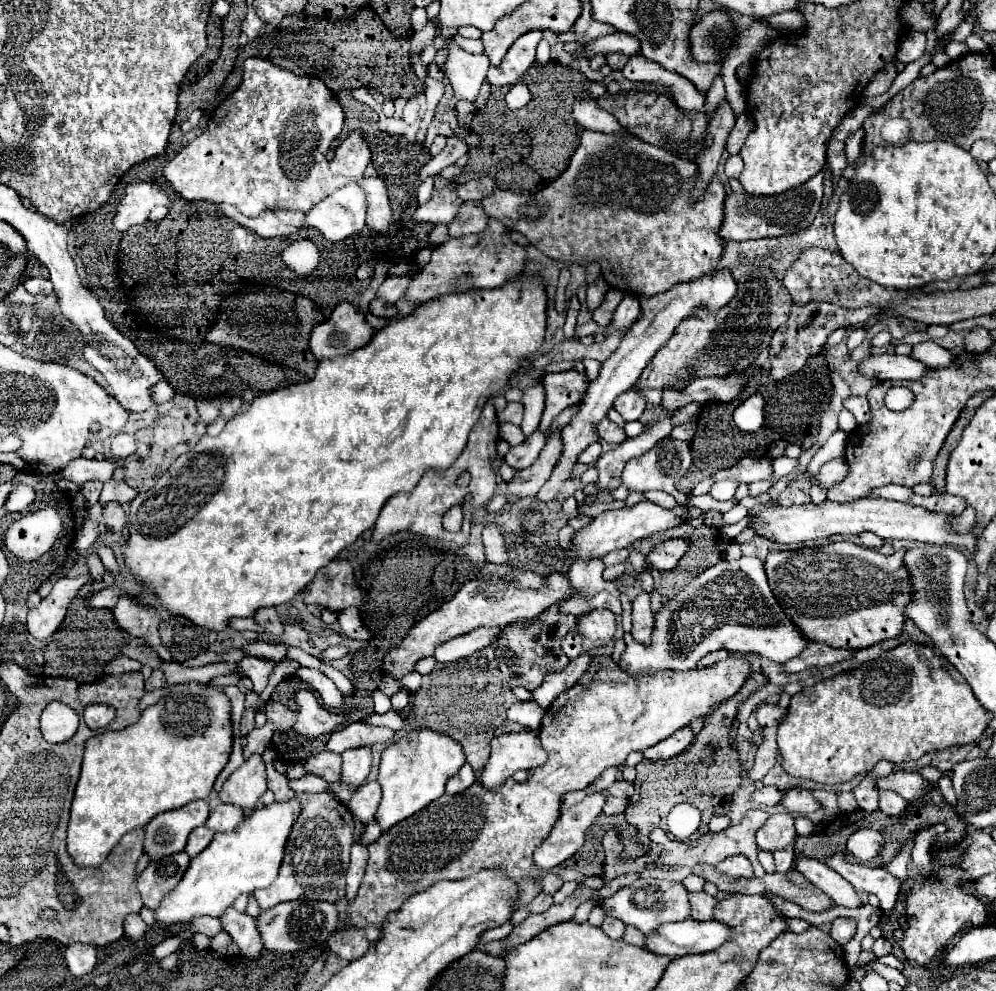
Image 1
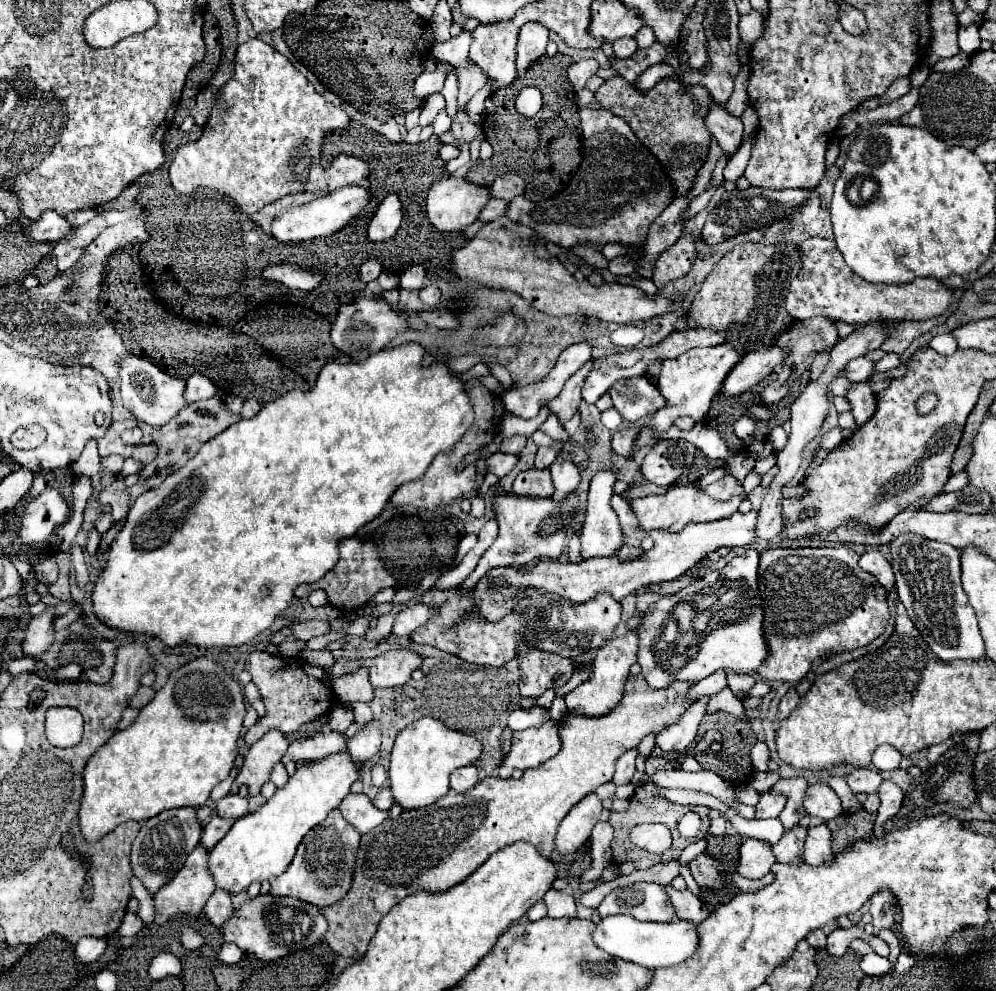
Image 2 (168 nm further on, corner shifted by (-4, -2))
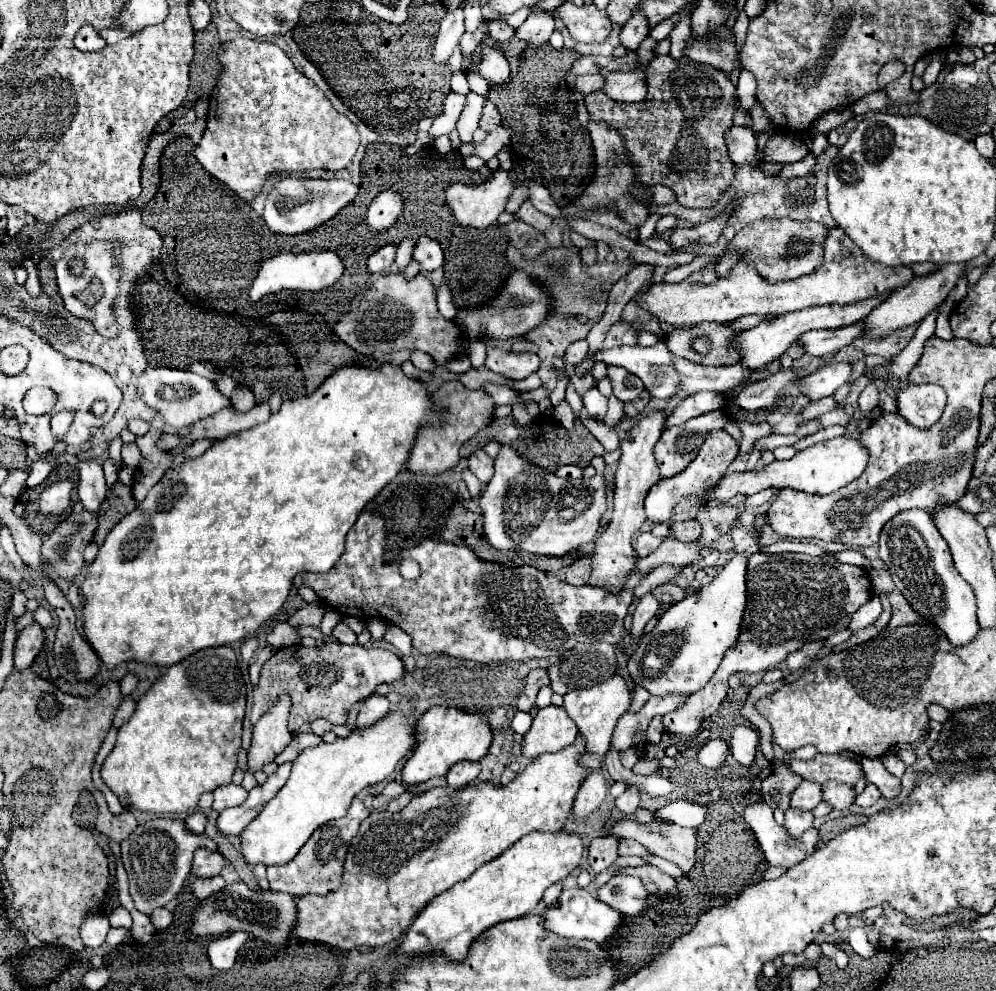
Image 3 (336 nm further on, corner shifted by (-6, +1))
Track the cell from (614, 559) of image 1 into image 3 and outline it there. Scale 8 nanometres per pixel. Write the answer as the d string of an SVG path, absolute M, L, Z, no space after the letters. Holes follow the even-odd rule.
M642 533L642 535L638 535L638 539L636 539L636 555L638 555L638 559L642 559L642 557L648 557L658 545L662 543L662 537L654 537L652 533Z

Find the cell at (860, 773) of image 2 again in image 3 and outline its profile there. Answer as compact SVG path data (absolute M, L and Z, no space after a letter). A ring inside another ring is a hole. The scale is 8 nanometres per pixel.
M816 755L816 759L812 761L792 761L790 763L792 773L808 779L808 781L816 781L816 783L824 783L824 781L842 781L848 787L854 787L858 779L866 779L864 777L864 769L860 769L860 765L856 761L844 759L840 755Z

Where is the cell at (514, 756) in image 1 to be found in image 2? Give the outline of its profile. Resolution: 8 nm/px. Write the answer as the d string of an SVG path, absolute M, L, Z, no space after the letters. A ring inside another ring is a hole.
M544 720L544 724L538 728L514 732L512 748L500 766L500 778L508 778L512 770L536 768L542 762L550 760L560 748L562 740L558 736L556 720Z

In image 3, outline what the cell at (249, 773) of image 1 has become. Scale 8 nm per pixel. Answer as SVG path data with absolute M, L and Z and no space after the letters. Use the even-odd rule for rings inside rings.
M280 697L276 705L260 717L260 721L254 725L252 745L248 749L248 771L256 773L266 763L274 761L274 757L284 751L284 747L290 743L292 735L288 731L288 711L290 711L290 699Z

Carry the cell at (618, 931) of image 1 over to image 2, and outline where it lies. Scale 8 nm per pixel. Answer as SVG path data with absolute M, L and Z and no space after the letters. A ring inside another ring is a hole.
M612 914L612 916L600 918L600 922L596 924L596 930L592 932L592 940L594 944L598 944L598 948L608 952L610 956L640 964L650 970L674 966L686 960L688 956L692 956L698 946L696 926L688 924L686 920L674 920L674 922L660 924L660 922L640 922L626 914Z

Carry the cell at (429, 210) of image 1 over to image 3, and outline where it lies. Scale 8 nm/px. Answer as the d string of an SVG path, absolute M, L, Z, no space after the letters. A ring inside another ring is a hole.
M498 169L492 175L492 179L480 185L464 185L464 183L448 185L446 205L452 209L452 215L458 225L484 229L496 223L512 191L514 185L508 173Z

